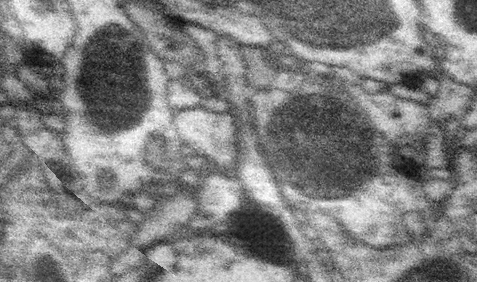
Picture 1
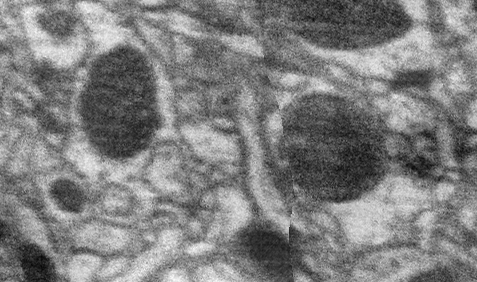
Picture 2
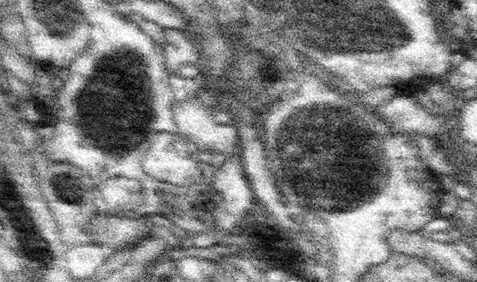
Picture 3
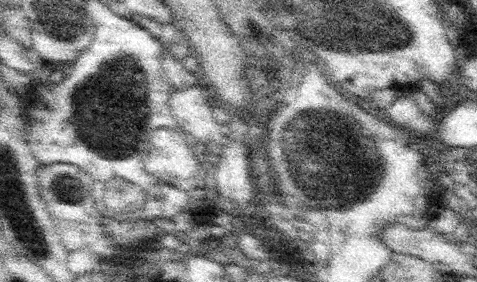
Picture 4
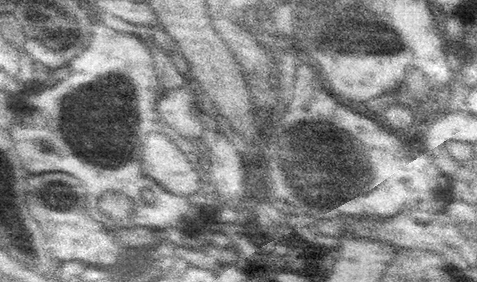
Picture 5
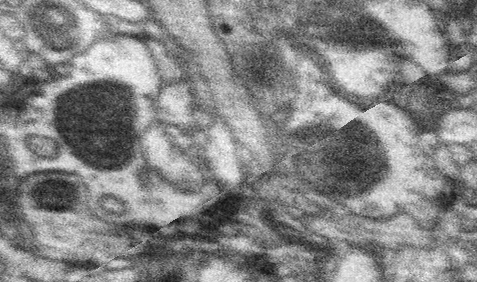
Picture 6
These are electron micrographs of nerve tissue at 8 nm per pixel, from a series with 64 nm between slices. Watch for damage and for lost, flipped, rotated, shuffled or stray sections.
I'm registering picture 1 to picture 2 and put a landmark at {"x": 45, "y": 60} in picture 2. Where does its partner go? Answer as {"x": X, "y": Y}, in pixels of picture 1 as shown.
{"x": 35, "y": 42}

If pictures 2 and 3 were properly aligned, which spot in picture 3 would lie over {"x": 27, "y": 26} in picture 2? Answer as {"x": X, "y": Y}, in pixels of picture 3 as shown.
{"x": 23, "y": 15}

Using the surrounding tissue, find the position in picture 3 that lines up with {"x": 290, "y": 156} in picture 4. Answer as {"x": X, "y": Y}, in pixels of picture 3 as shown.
{"x": 286, "y": 157}

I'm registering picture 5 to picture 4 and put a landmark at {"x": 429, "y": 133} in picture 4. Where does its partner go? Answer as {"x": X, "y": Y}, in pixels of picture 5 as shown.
{"x": 421, "y": 140}

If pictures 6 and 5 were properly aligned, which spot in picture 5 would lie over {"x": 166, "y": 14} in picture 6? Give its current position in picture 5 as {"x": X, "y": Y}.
{"x": 168, "y": 16}

